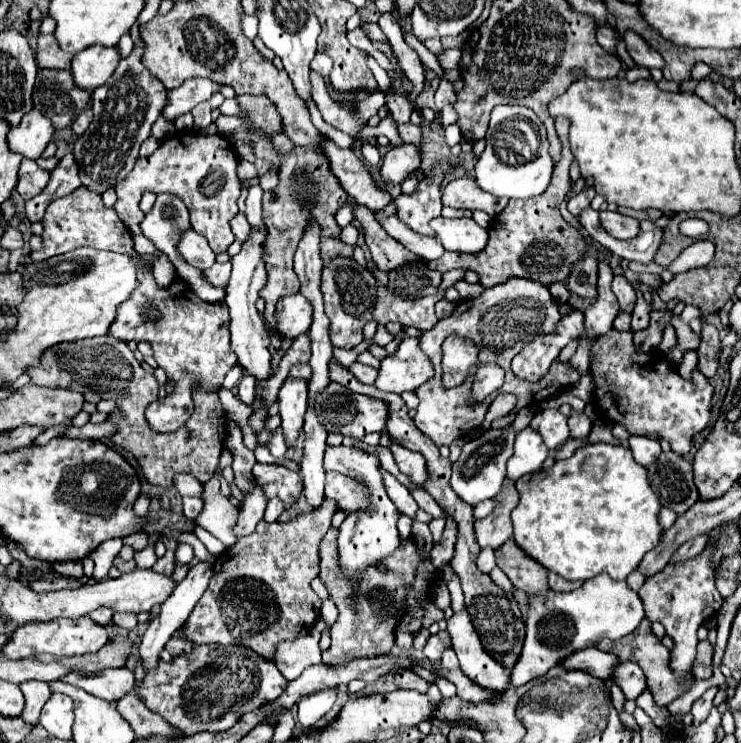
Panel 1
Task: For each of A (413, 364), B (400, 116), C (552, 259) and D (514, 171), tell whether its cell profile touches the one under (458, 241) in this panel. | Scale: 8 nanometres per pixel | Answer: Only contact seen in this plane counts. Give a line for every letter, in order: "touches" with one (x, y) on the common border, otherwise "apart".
A: apart
B: apart
C: touches (474, 252)
D: apart

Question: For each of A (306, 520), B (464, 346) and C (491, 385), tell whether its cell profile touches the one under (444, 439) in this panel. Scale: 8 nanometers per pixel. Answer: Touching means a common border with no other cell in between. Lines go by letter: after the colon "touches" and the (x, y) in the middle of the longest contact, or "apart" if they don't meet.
A: apart
B: touches (451, 387)
C: touches (472, 386)

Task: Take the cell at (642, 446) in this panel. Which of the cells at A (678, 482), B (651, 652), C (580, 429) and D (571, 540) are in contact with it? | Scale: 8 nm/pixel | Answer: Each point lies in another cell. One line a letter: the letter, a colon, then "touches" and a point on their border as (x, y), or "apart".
A: touches (654, 461)
B: apart
C: apart
D: touches (634, 458)

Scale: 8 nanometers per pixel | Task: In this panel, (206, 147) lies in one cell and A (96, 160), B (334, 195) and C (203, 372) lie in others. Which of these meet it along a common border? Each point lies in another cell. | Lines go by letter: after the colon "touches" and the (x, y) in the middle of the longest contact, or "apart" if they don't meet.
A: touches (128, 174)
B: touches (227, 139)
C: touches (156, 282)

